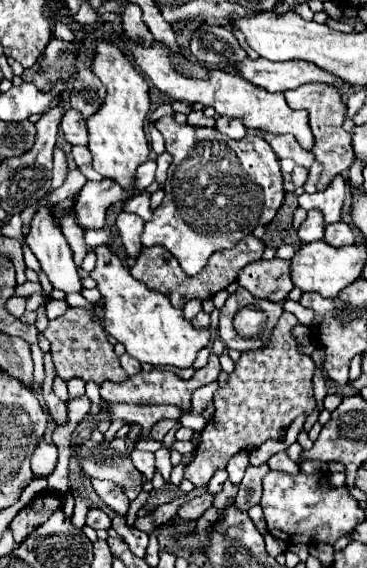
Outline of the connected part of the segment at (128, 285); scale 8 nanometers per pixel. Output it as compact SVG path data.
M109 245L95 247L95 255L97 265L89 275L97 281L97 289L105 299L103 303L105 331L119 343L123 343L127 347L127 353L141 363L191 367L199 349L207 347L209 331L195 329L183 317L181 309L171 307L171 301L165 295L159 295L151 291L147 285L133 279L129 269L123 265L123 261Z

